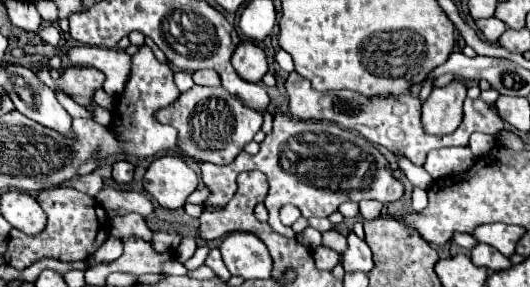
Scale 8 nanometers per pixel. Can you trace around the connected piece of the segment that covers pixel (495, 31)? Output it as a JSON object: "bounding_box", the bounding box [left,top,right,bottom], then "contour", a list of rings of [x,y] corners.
{"bounding_box":[475,17,507,43],"contour":[[[491,17],[491,19],[477,19],[475,21],[477,29],[483,33],[483,37],[489,41],[489,43],[497,43],[497,39],[503,35],[503,31],[507,29],[503,21]]]}

